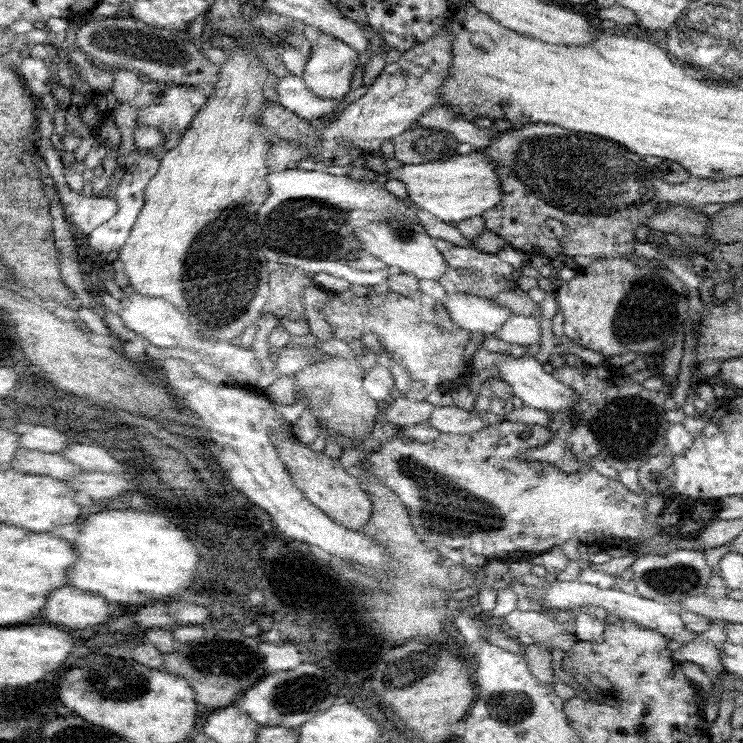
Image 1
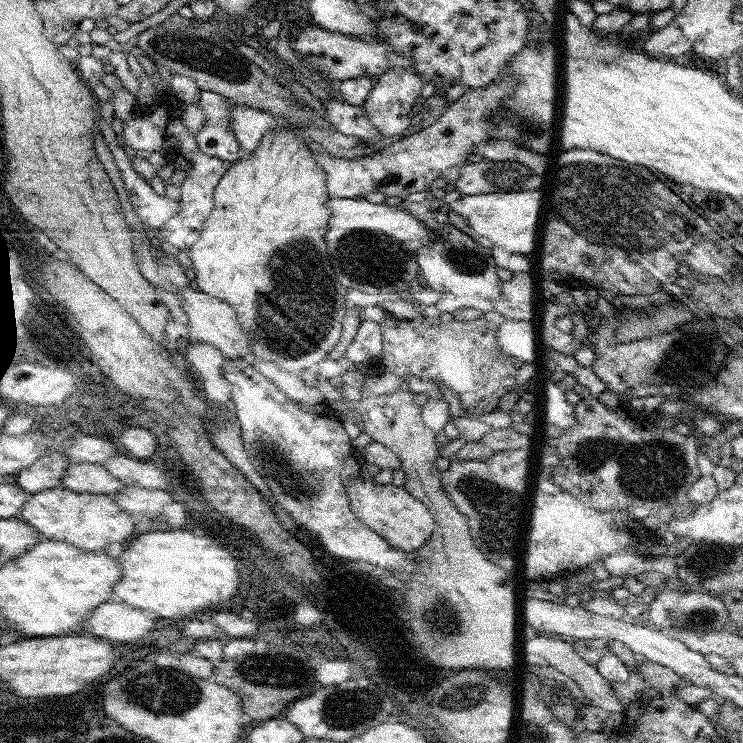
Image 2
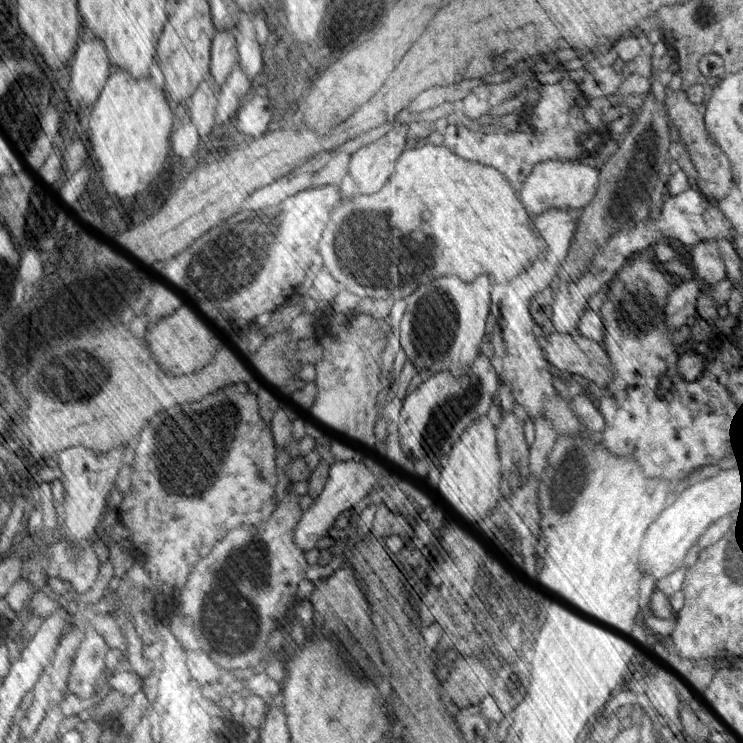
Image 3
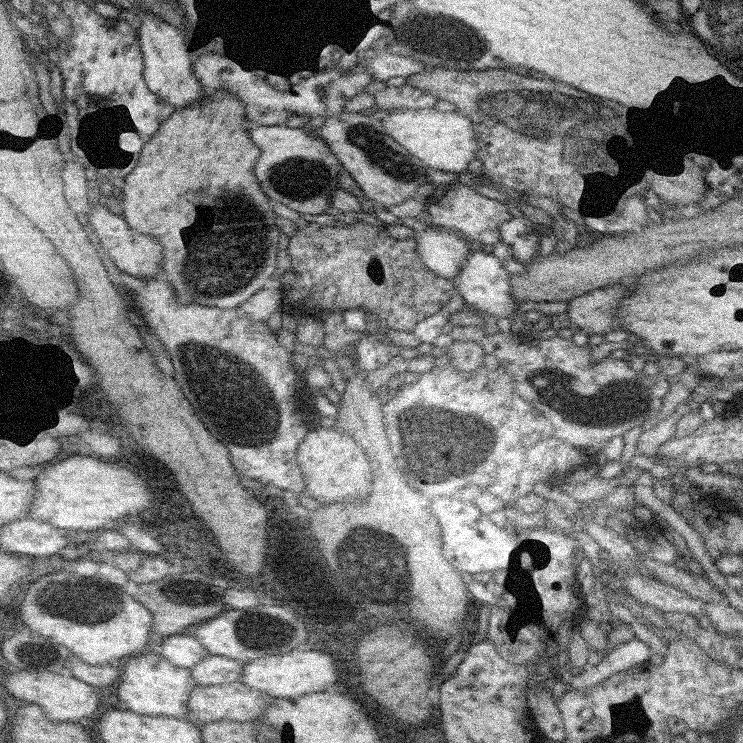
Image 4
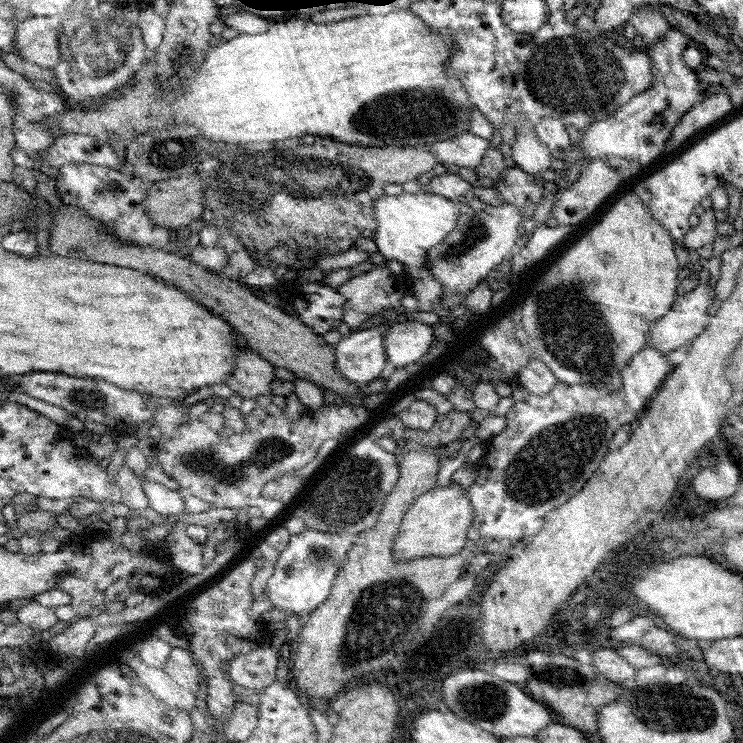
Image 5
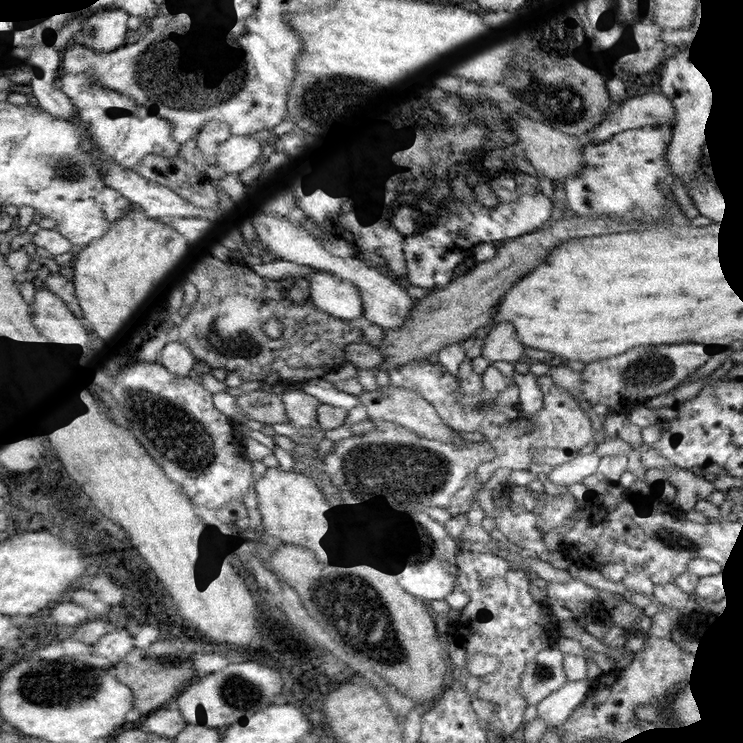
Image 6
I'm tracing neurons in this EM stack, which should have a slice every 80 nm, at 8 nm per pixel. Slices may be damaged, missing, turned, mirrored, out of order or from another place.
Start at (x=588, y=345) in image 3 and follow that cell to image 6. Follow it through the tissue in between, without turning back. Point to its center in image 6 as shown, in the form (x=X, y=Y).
(x=239, y=152)

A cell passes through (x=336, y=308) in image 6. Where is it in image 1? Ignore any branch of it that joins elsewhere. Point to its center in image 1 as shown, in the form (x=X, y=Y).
(x=473, y=313)

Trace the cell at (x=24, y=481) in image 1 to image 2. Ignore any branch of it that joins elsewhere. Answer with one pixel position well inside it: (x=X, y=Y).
(x=91, y=522)

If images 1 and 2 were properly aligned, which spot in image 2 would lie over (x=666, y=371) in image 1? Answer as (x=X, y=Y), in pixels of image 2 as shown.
(x=706, y=418)

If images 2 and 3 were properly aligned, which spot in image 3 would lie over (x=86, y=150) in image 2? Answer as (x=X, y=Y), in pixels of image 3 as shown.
(x=537, y=45)

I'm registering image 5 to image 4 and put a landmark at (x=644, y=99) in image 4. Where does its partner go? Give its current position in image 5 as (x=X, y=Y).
(x=193, y=135)

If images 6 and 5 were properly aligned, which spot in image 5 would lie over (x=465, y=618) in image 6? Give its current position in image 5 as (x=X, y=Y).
(x=270, y=627)

